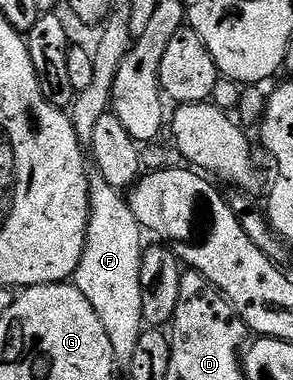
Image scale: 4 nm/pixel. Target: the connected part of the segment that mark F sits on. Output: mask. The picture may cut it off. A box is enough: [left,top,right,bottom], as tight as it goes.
[75,171,147,363]

